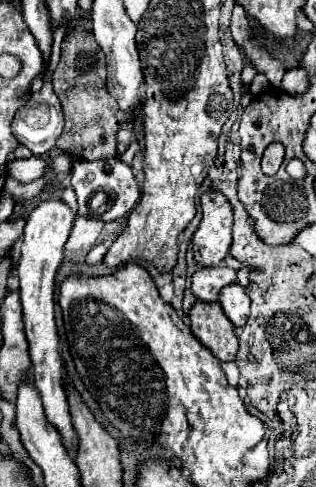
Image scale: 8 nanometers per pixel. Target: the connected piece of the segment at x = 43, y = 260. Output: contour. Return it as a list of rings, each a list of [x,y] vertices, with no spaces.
[[[50,199],[40,203],[28,217],[22,237],[22,255],[18,261],[18,279],[20,279],[20,301],[22,301],[22,319],[26,339],[30,343],[30,357],[32,357],[32,373],[34,373],[34,387],[40,391],[44,415],[46,419],[58,429],[64,447],[74,453],[78,449],[78,435],[72,427],[68,397],[64,387],[64,361],[60,355],[60,339],[54,321],[54,275],[58,265],[64,257],[64,245],[68,241],[72,229],[74,213],[72,209],[60,201]]]

